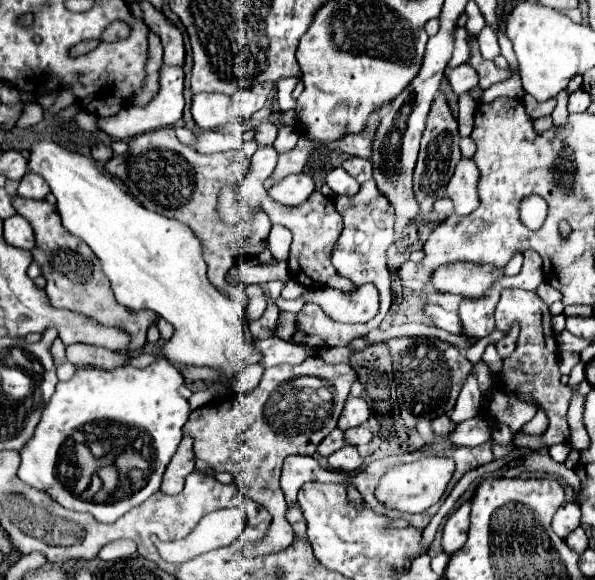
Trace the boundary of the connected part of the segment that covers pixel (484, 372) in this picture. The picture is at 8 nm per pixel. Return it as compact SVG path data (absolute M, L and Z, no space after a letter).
M389 340L387 342L393 356L393 372L395 372L395 384L397 384L397 400L401 412L407 410L415 416L423 416L427 420L433 420L437 416L447 414L459 396L461 384L469 376L471 370L477 372L481 392L487 392L493 388L493 374L487 368L487 364L473 366L455 346L441 342L441 340L429 340L429 342L417 342L417 340Z

